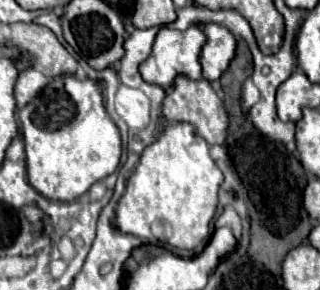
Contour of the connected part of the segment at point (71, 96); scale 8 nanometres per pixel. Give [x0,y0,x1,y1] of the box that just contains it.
[18,75,122,201]

